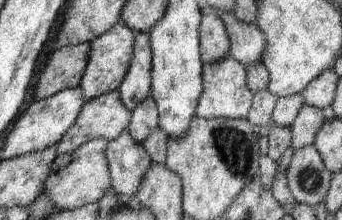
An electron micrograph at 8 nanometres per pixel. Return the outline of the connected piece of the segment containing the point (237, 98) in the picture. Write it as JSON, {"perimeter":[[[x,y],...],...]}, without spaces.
{"perimeter":[[[231,56],[224,61],[206,63],[202,69],[202,97],[198,101],[195,115],[203,119],[247,119],[252,107],[253,94],[246,84],[246,67]]]}

